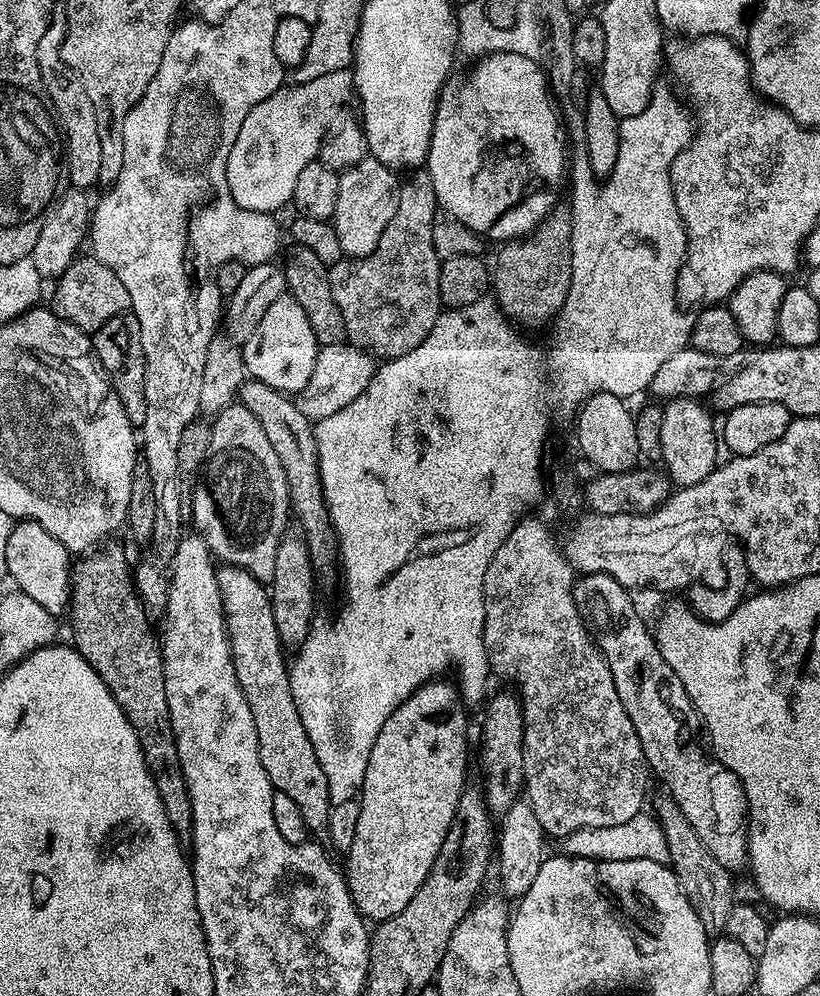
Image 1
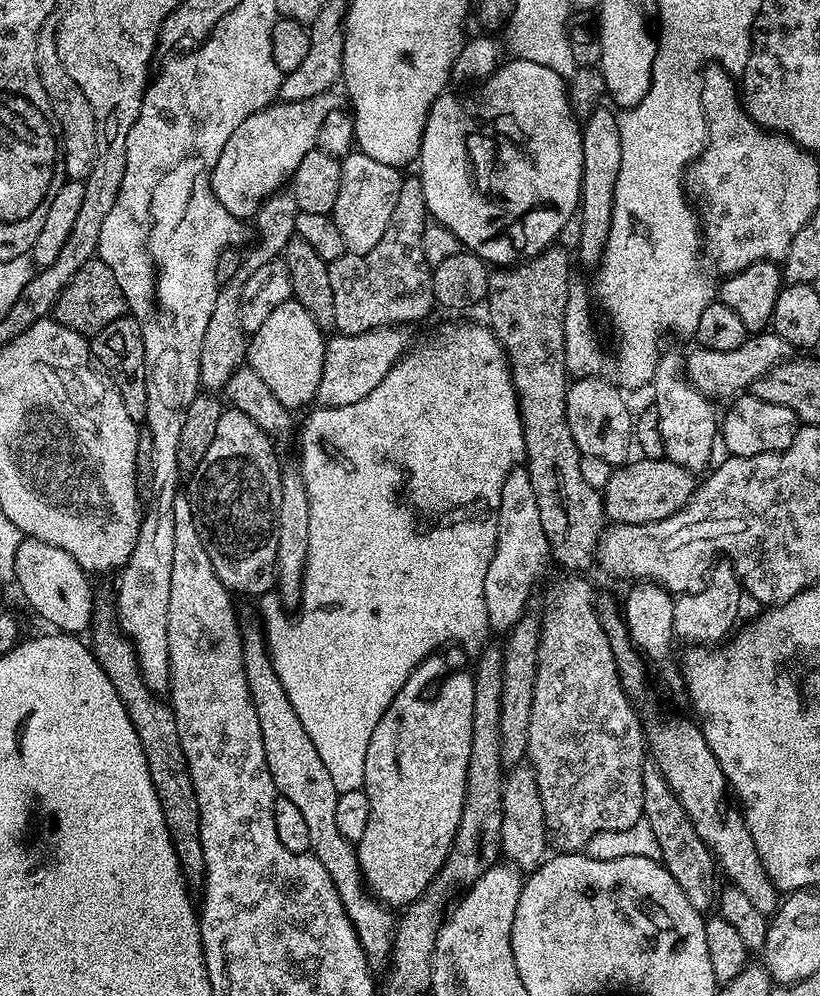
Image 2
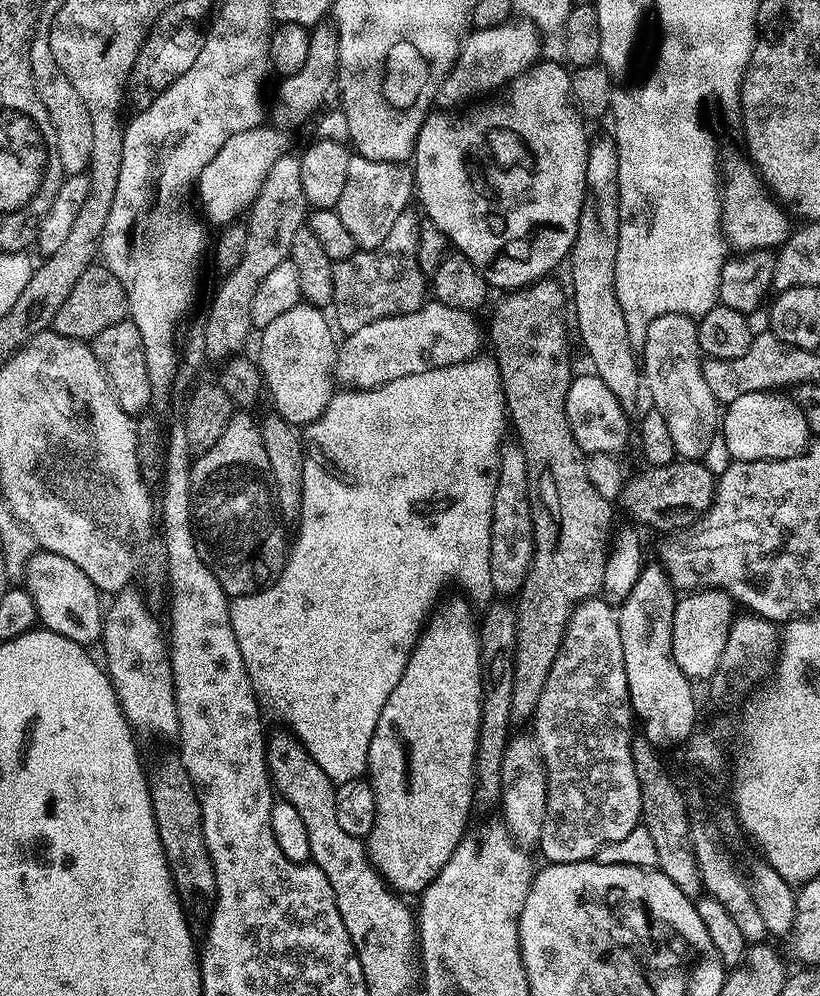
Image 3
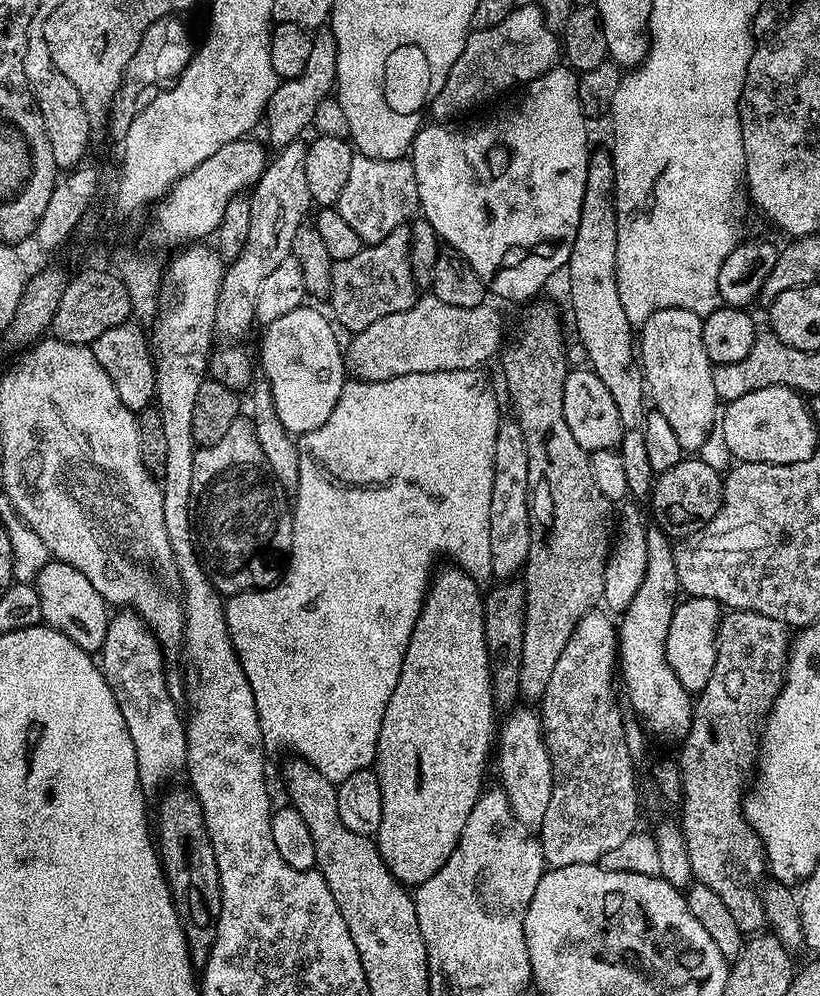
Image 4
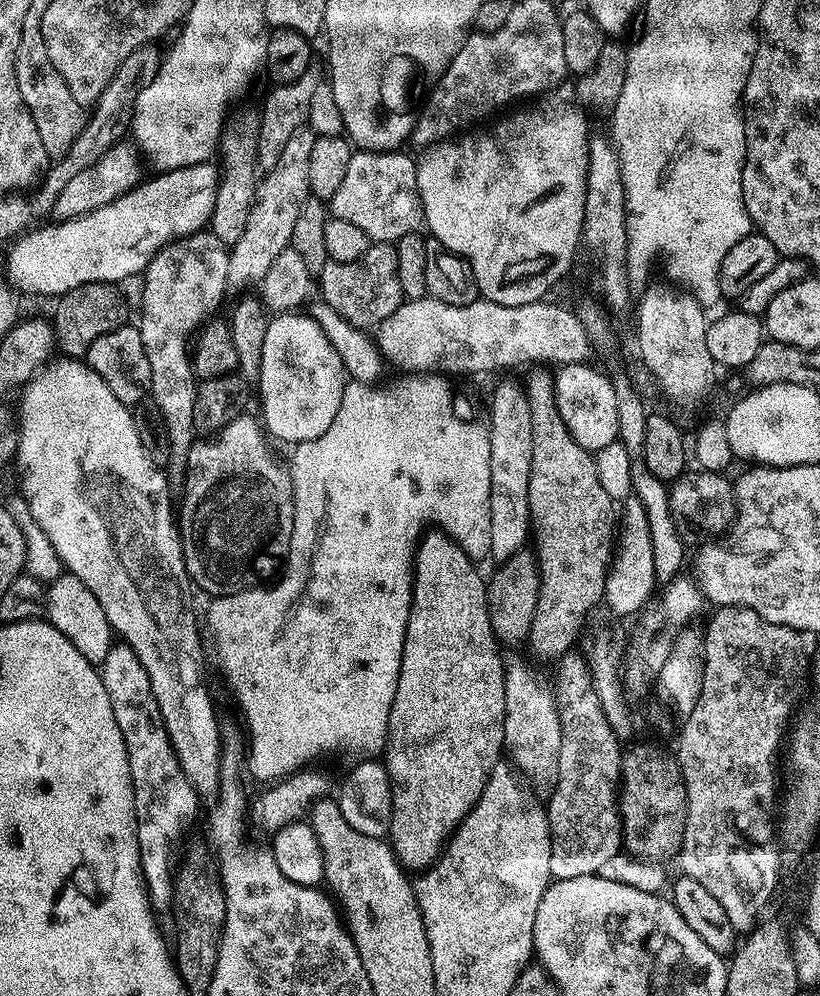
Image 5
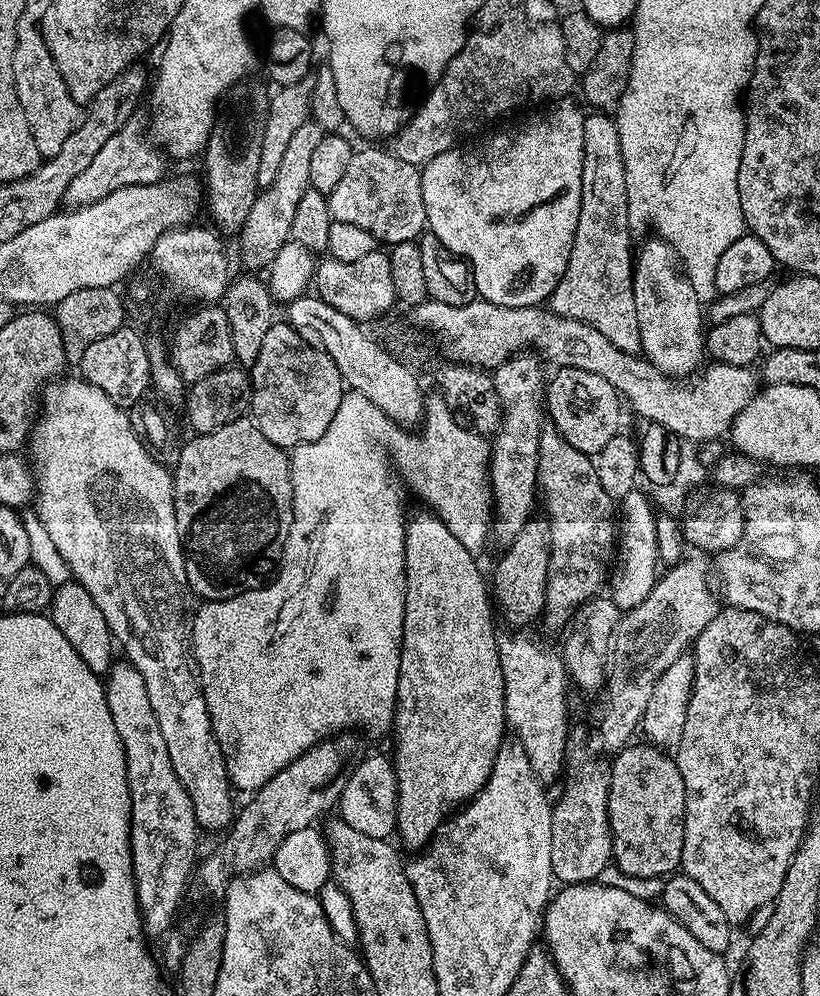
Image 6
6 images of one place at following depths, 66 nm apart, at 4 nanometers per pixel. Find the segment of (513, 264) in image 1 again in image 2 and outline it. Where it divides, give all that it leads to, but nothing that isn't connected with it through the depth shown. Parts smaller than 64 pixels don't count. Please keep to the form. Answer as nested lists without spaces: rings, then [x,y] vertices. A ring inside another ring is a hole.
[[[560,246],[547,248],[540,256],[533,256],[530,260],[525,260],[515,266],[500,266],[495,269],[488,277],[488,299],[486,309],[488,308],[488,320],[493,334],[498,338],[500,345],[504,347],[504,353],[508,355],[508,366],[512,373],[512,385],[516,391],[516,402],[520,406],[520,421],[524,427],[524,450],[526,453],[526,467],[530,474],[532,489],[538,502],[538,514],[542,514],[542,530],[546,530],[546,538],[550,549],[550,556],[553,561],[556,560],[564,568],[569,568],[569,573],[580,574],[583,568],[593,567],[594,557],[598,552],[600,537],[606,528],[606,517],[604,514],[604,497],[601,493],[594,490],[582,478],[582,473],[578,467],[581,453],[574,442],[574,434],[570,434],[570,426],[566,418],[566,394],[570,383],[570,369],[568,359],[566,358],[566,334],[564,333],[564,319],[568,313],[568,298],[573,291],[572,272],[568,269],[568,256],[560,249]]]

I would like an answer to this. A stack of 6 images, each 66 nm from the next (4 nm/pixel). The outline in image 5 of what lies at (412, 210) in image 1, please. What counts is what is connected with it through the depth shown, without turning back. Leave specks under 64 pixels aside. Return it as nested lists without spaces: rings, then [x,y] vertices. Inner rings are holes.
[[[376,242],[362,254],[358,262],[334,262],[329,260],[318,273],[318,292],[321,292],[323,303],[328,304],[346,322],[355,328],[365,330],[375,329],[398,306],[404,303],[406,297],[402,290],[402,282],[398,280],[398,254],[396,245],[392,242]]]

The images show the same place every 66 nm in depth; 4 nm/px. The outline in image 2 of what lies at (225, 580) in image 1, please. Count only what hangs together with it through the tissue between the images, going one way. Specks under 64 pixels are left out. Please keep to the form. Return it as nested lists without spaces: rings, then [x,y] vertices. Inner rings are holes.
[[[245,627],[242,635],[246,682],[258,714],[270,778],[277,793],[294,802],[294,806],[298,806],[303,815],[310,837],[308,852],[318,858],[318,862],[322,862],[322,867],[326,869],[326,874],[330,874],[330,882],[334,882],[334,890],[338,890],[338,898],[342,898],[342,906],[358,934],[369,965],[376,970],[383,969],[392,954],[393,913],[369,893],[358,866],[355,843],[338,834],[338,821],[334,813],[338,807],[340,791],[334,786],[334,778],[330,778],[330,770],[322,766],[322,758],[318,755],[318,750],[314,750],[314,742],[310,734],[306,734],[302,718],[298,718],[294,706],[290,706],[286,690],[282,690],[282,682],[272,665],[272,655],[268,652],[263,631],[259,627]]]

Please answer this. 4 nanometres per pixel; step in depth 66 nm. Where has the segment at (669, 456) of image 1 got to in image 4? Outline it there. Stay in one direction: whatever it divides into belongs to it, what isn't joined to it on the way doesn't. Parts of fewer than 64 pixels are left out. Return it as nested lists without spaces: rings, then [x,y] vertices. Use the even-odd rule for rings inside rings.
[[[667,308],[658,310],[646,321],[638,332],[638,359],[644,374],[647,395],[654,403],[655,411],[670,422],[674,435],[678,438],[678,446],[684,448],[685,453],[699,453],[703,443],[706,442],[711,428],[718,421],[718,397],[714,390],[712,377],[713,362],[706,354],[706,346],[702,346],[702,326],[704,321],[698,314],[681,308]]]

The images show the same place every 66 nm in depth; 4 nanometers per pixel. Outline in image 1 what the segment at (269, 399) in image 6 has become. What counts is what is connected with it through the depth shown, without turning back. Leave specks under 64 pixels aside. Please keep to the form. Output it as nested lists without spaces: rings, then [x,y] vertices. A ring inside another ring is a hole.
[[[290,294],[280,296],[270,305],[270,310],[266,310],[262,322],[258,322],[254,334],[246,338],[242,347],[245,373],[285,394],[299,394],[306,387],[314,374],[314,362],[321,349],[310,326],[310,318],[306,318],[306,310],[302,310]]]

